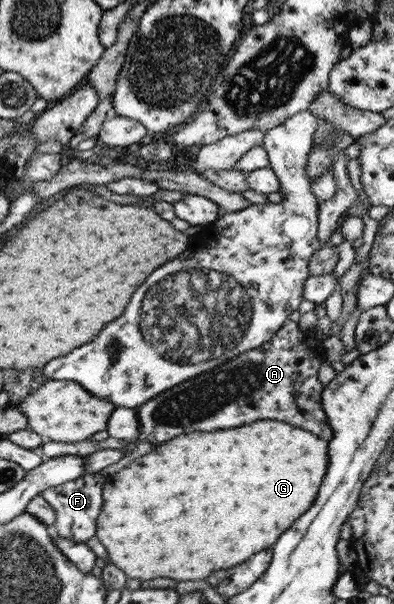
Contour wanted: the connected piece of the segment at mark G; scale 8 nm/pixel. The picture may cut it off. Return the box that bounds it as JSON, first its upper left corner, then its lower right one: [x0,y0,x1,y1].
[95,420,328,582]

